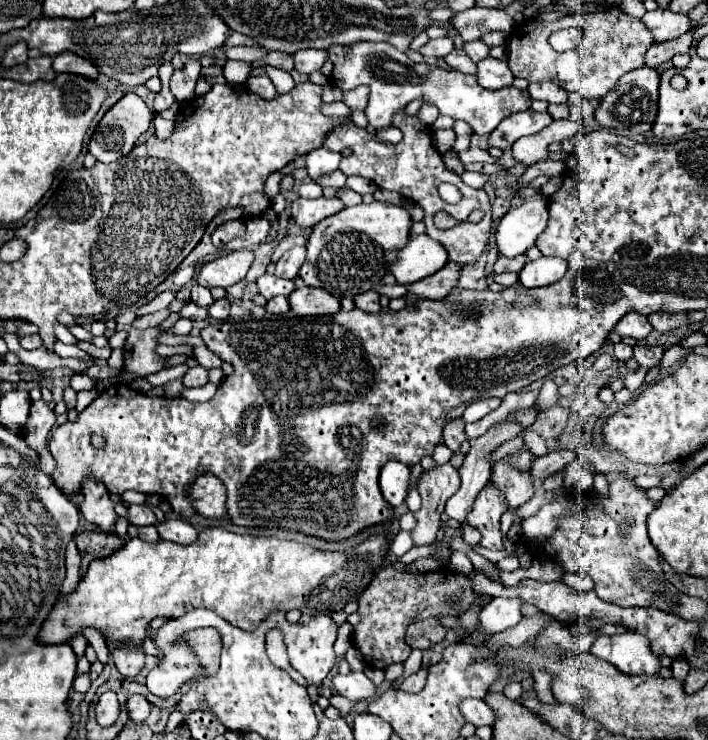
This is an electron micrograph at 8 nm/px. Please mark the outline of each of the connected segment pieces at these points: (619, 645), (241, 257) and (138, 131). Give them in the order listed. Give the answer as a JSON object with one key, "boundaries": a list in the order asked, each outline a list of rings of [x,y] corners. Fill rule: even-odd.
{"boundaries":[[[[627,630],[623,634],[615,634],[609,636],[609,642],[611,646],[593,646],[591,654],[629,676],[655,676],[659,672],[661,662],[649,652],[649,640],[639,632]]],[[[251,250],[231,252],[231,254],[223,256],[223,258],[207,262],[199,270],[195,282],[199,286],[205,286],[205,288],[213,288],[213,286],[229,288],[235,282],[239,282],[239,280],[245,278],[251,262],[253,262],[253,252]]],[[[125,94],[115,106],[111,106],[107,110],[107,114],[101,118],[99,126],[95,128],[91,140],[89,140],[89,152],[99,160],[99,162],[115,162],[121,156],[129,154],[131,148],[135,146],[135,142],[139,140],[141,134],[147,132],[149,124],[151,124],[153,114],[149,112],[149,108],[145,106],[145,102],[137,96],[137,94]]]]}

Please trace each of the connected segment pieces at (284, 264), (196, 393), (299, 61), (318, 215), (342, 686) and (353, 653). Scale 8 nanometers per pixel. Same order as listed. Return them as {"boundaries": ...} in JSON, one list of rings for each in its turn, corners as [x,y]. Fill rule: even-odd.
{"boundaries":[[[[293,246],[291,250],[287,250],[277,260],[275,276],[279,276],[279,278],[297,278],[303,260],[305,260],[305,246]]],[[[207,382],[207,384],[201,386],[201,388],[185,388],[185,390],[181,392],[181,396],[183,396],[185,400],[205,402],[205,400],[209,400],[209,398],[215,394],[215,390],[217,390],[217,386],[211,384],[211,382]]],[[[301,50],[293,54],[293,62],[295,62],[295,70],[299,74],[311,74],[321,70],[323,62],[327,60],[327,52],[325,50]]],[[[323,196],[315,198],[315,200],[299,198],[291,206],[291,216],[295,218],[295,222],[301,228],[311,228],[317,222],[321,222],[323,218],[333,216],[343,208],[345,208],[345,204],[339,198],[323,198]]],[[[349,672],[347,676],[337,674],[333,678],[333,684],[341,696],[345,696],[353,702],[371,700],[377,696],[377,686],[363,672]]],[[[355,646],[347,650],[347,654],[345,654],[345,660],[349,662],[349,668],[351,668],[351,670],[363,670],[363,668],[365,668],[363,656],[361,656],[361,652],[359,652]]]]}

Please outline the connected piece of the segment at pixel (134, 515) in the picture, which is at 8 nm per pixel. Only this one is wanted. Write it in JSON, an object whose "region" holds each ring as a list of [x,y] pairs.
{"region":[[[141,504],[129,506],[127,520],[129,520],[129,524],[139,526],[139,528],[141,528],[141,526],[153,526],[153,524],[157,524],[157,518],[155,518],[153,510],[147,508],[147,506],[141,506]]]}

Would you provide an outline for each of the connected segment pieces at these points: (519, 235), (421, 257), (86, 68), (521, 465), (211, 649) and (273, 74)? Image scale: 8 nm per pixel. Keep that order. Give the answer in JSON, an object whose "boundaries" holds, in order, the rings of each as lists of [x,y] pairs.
{"boundaries":[[[[541,196],[525,200],[515,210],[509,210],[495,232],[495,246],[499,256],[515,258],[535,246],[537,236],[547,224],[547,202]]],[[[419,234],[409,240],[409,244],[397,254],[391,264],[391,274],[403,286],[409,286],[417,280],[423,280],[447,264],[447,252],[429,236]]],[[[73,54],[55,56],[53,58],[53,68],[55,68],[55,72],[71,72],[71,74],[83,76],[87,80],[97,80],[97,76],[99,76],[99,70],[93,64],[89,64],[81,56],[73,56]]],[[[521,450],[521,452],[517,452],[517,454],[513,454],[513,464],[519,468],[519,470],[531,470],[531,462],[533,462],[533,454],[531,452],[527,452],[527,450]]],[[[201,628],[185,636],[195,656],[201,660],[204,676],[213,676],[219,670],[219,654],[221,654],[221,638],[215,628]]],[[[269,68],[269,70],[267,70],[267,76],[271,78],[271,82],[273,82],[273,86],[275,86],[275,90],[277,90],[277,92],[289,92],[289,90],[295,86],[295,82],[293,82],[291,74],[289,74],[289,72],[285,72],[285,70]]]]}

